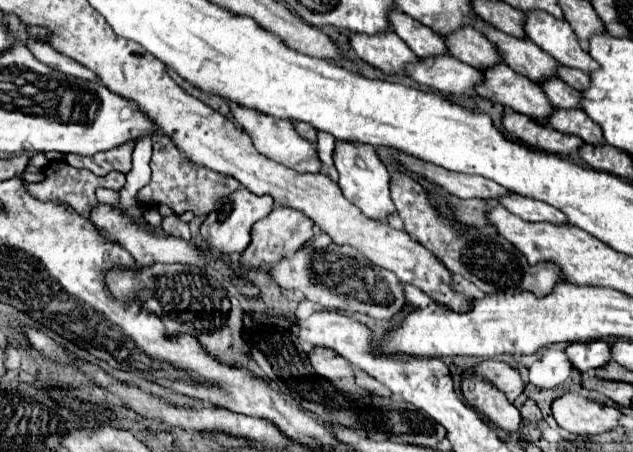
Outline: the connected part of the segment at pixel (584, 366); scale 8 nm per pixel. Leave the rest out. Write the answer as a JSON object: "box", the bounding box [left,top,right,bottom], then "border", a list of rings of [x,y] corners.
{"box":[566,340,610,372],"border":[[[594,340],[594,342],[574,342],[566,348],[566,356],[572,362],[572,366],[580,372],[588,372],[594,368],[600,368],[610,360],[608,342]]]}

